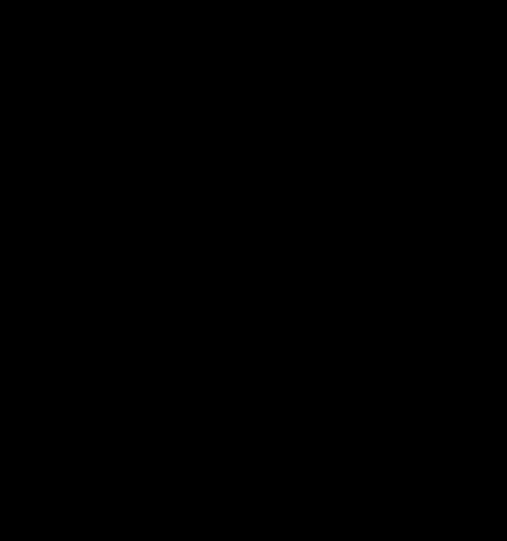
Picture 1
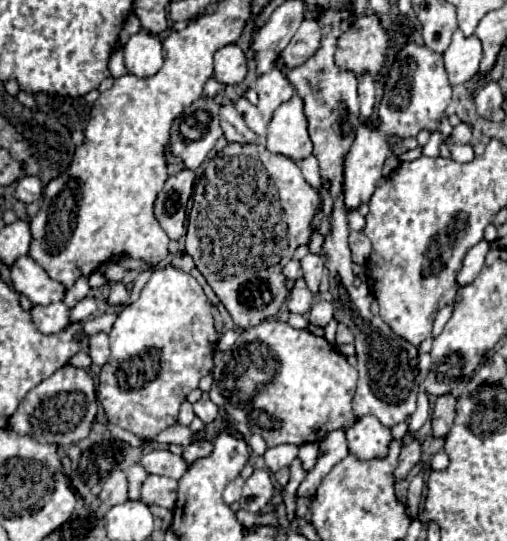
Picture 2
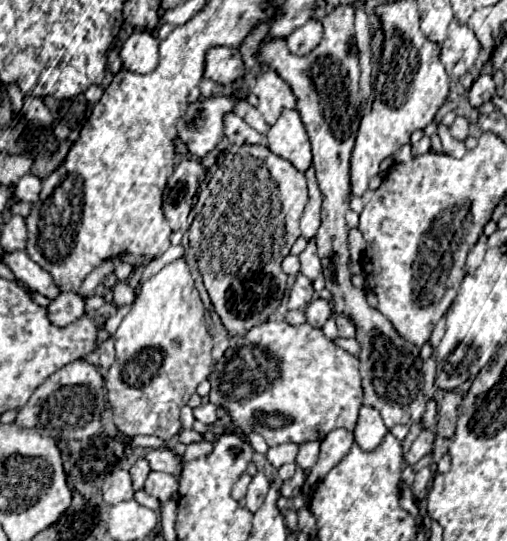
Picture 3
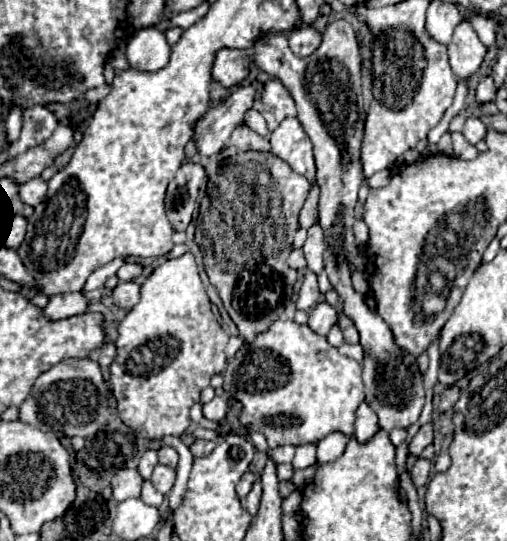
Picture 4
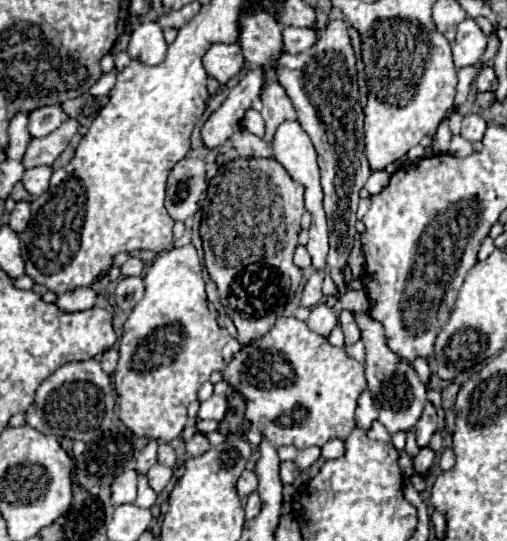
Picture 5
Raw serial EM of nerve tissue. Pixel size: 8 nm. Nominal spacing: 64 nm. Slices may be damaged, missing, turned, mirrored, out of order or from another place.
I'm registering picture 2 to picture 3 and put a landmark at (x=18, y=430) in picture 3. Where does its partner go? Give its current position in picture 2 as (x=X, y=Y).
(x=16, y=434)

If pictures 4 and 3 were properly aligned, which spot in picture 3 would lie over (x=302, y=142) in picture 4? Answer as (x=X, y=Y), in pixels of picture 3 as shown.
(x=302, y=143)

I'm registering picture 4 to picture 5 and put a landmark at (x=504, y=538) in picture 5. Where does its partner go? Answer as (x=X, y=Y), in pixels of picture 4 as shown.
(x=501, y=540)

